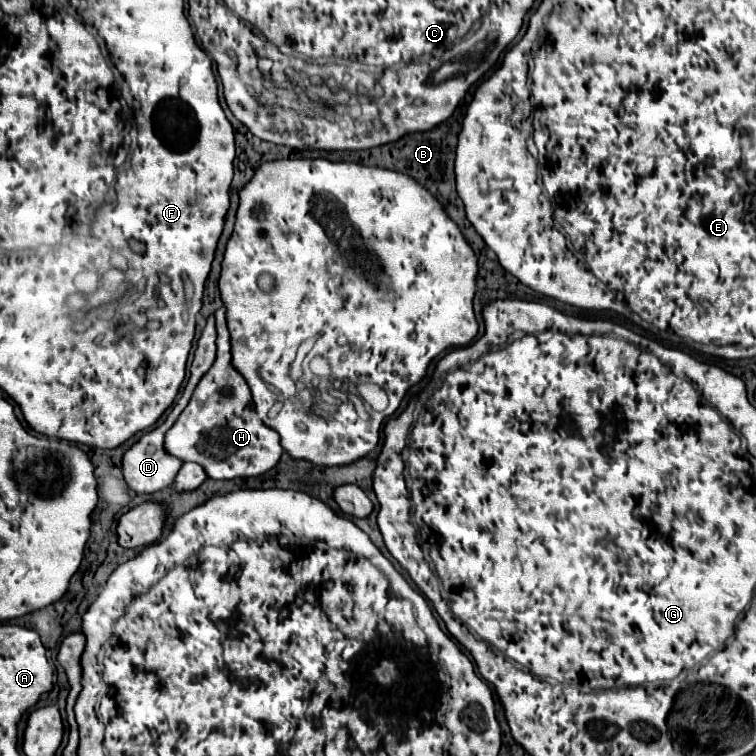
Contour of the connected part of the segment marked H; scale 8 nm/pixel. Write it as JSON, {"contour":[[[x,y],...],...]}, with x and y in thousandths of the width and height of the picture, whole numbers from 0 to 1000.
{"contour":[[[295,406],[284,414],[284,422],[287,475],[263,504],[250,536],[218,575],[218,597],[239,610],[263,612],[276,634],[343,631],[366,615],[374,594],[369,589],[366,573],[345,562],[345,554],[340,552],[340,546],[335,546],[329,512],[306,483],[306,456]]]}

